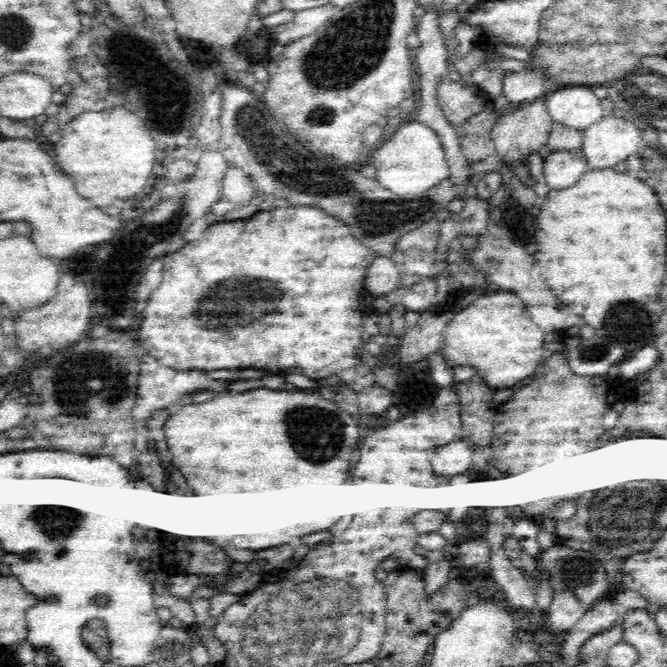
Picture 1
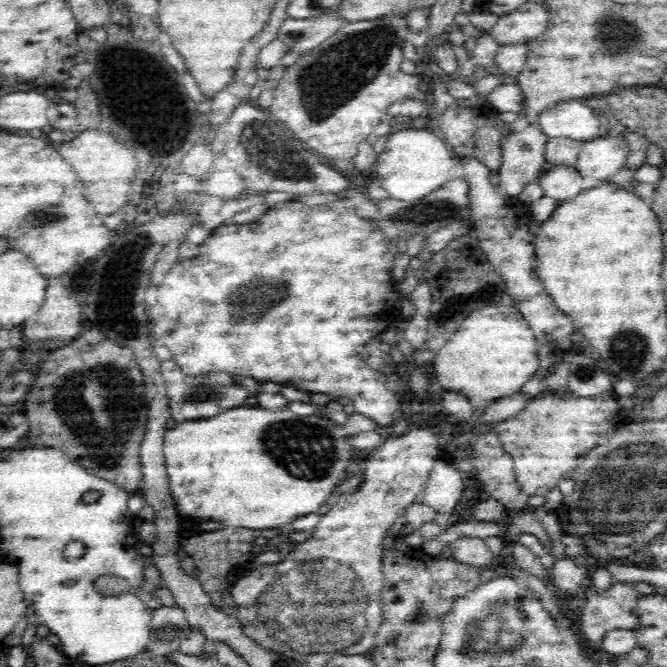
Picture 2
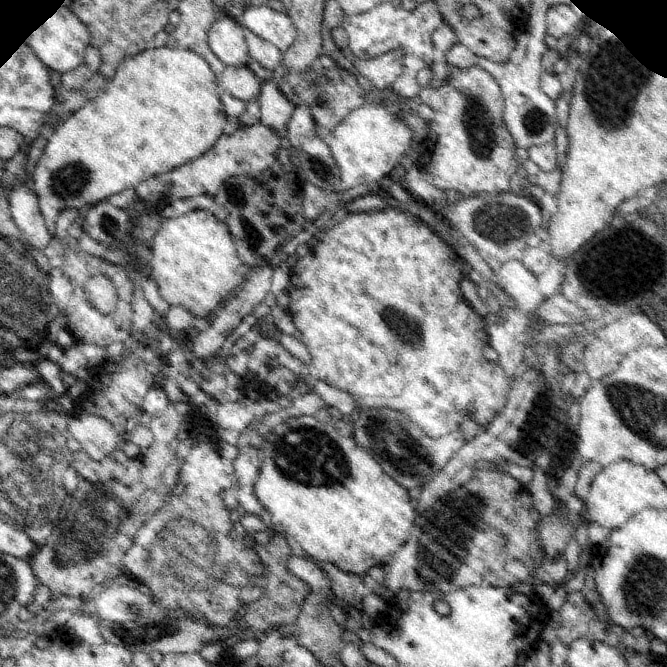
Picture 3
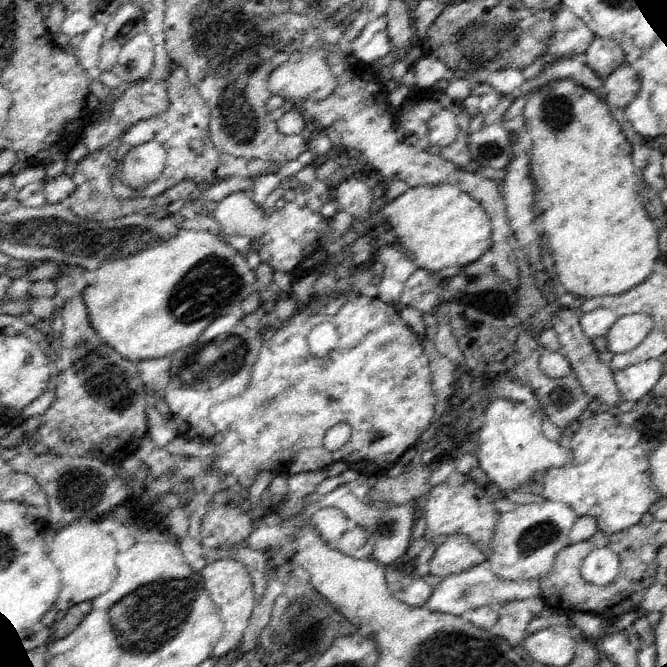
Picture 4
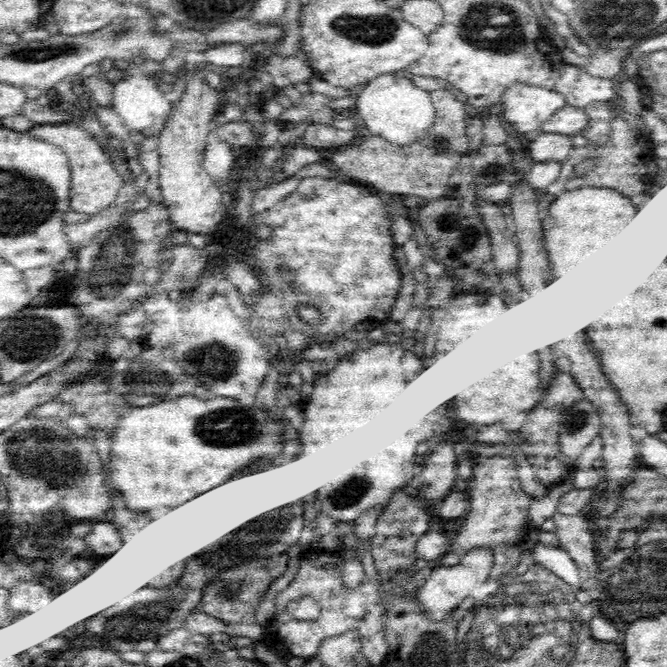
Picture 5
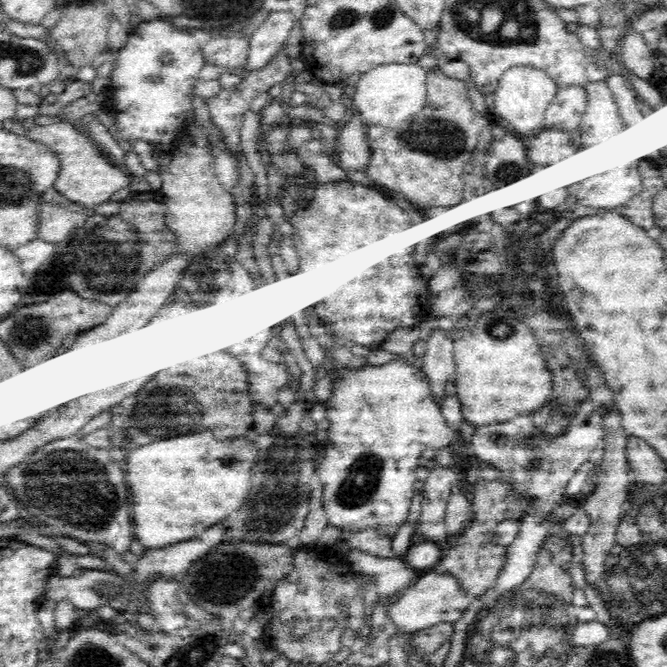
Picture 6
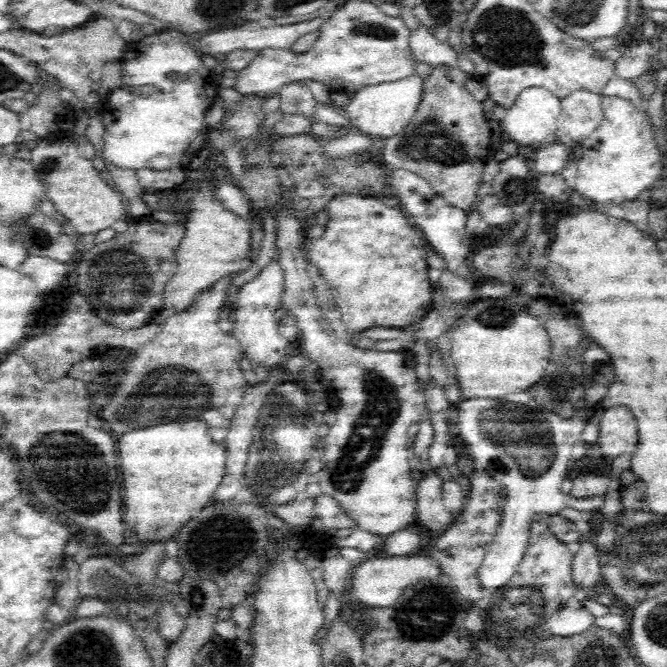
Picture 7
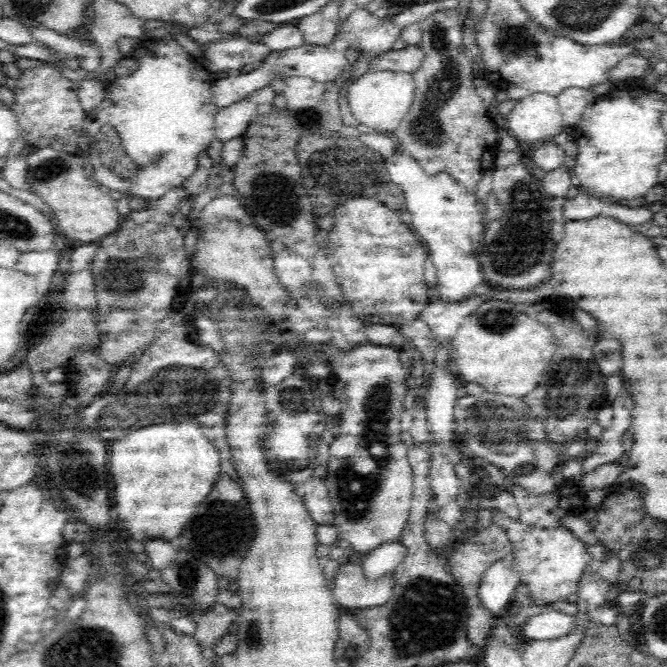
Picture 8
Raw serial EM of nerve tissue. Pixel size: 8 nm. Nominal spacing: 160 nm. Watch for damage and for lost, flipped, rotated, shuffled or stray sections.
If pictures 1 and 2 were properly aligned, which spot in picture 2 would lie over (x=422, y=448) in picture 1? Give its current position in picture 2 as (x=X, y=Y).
(x=422, y=458)

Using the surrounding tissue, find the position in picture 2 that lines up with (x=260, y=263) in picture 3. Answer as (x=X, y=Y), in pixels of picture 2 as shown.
(x=434, y=319)

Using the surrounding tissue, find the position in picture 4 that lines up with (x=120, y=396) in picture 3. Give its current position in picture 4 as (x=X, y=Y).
(x=339, y=112)

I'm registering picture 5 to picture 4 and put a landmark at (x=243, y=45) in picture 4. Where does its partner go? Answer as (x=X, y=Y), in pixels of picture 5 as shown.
(x=441, y=637)

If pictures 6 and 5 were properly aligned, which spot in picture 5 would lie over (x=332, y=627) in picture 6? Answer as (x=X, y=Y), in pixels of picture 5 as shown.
(x=338, y=625)

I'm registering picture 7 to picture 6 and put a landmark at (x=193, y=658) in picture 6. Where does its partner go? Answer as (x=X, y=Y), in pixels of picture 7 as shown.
(x=186, y=640)

